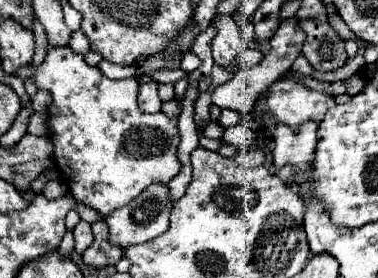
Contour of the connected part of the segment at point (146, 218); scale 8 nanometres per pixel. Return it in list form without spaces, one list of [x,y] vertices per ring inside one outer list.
[[[162,182],[150,184],[136,200],[132,200],[124,208],[112,212],[110,216],[106,216],[106,224],[110,228],[112,244],[128,248],[132,244],[142,244],[142,242],[148,242],[148,240],[160,236],[162,232],[168,230],[172,206],[174,206],[174,202],[170,198],[170,188],[166,184],[162,184]]]

